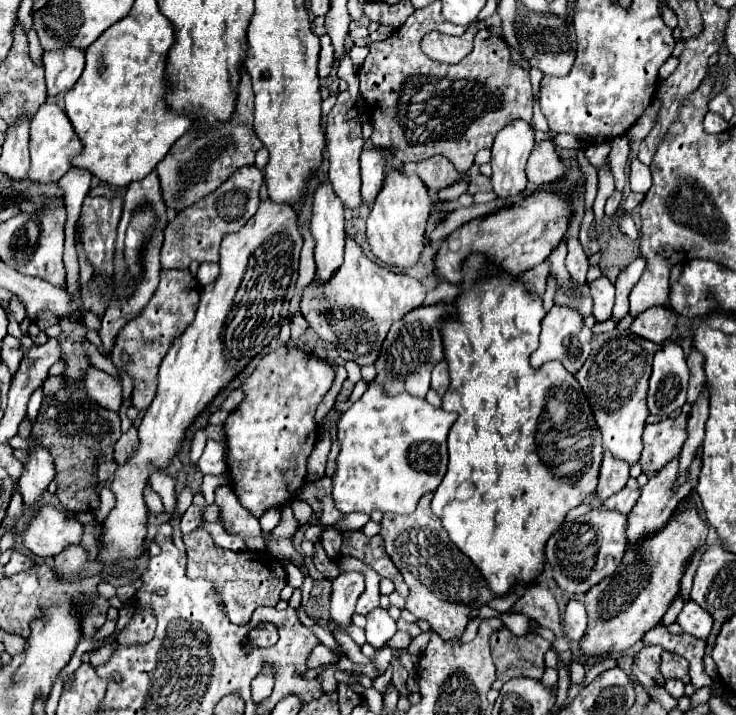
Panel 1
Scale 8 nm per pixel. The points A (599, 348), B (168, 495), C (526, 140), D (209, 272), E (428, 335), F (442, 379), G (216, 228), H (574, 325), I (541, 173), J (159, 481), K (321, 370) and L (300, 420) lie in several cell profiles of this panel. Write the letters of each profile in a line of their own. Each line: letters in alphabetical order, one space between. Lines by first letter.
A
B J
C
D
E
F
G
H
I
K L

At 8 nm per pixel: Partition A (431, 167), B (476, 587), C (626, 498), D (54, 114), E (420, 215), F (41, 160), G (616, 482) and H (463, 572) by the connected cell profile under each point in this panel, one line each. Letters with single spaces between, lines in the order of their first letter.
A
B H
C
D F
E
G

